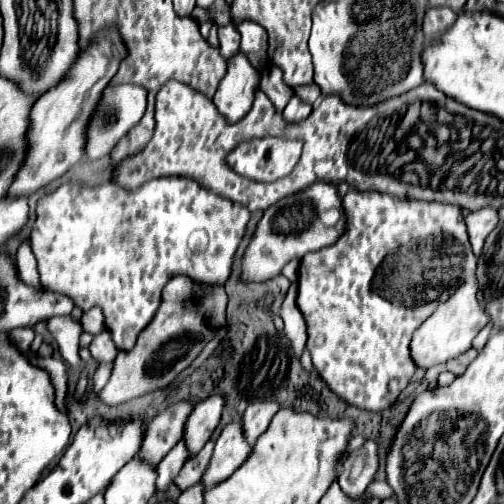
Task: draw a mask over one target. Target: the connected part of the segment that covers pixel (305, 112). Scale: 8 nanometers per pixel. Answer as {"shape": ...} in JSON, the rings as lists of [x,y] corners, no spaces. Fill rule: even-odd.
{"shape":[[[292,97],[290,99],[290,103],[286,105],[286,109],[284,109],[284,119],[288,119],[288,121],[302,121],[302,119],[306,119],[308,115],[310,115],[310,111],[312,111],[312,107],[308,105],[308,103],[304,103],[300,97]]]}

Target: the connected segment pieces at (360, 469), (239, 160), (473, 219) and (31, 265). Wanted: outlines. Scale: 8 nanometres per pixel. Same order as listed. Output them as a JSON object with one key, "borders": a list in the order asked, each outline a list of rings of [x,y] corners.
{"borders":[[[[366,441],[358,451],[352,451],[342,463],[338,485],[348,497],[360,497],[374,479],[378,469],[378,445]]],[[[262,137],[240,143],[228,153],[228,167],[254,181],[272,183],[286,177],[302,155],[302,141],[286,137]]],[[[484,207],[480,211],[468,213],[466,215],[466,225],[468,225],[468,235],[470,235],[470,243],[472,243],[474,255],[480,255],[486,237],[498,225],[498,209]]],[[[22,241],[20,247],[18,247],[18,253],[16,253],[16,265],[18,265],[18,273],[20,277],[40,289],[40,281],[38,281],[38,271],[36,271],[36,259],[32,255],[32,249],[30,249],[30,241]]]]}

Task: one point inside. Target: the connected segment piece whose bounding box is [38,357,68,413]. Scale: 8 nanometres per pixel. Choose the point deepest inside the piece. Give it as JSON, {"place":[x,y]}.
{"place":[58,370]}

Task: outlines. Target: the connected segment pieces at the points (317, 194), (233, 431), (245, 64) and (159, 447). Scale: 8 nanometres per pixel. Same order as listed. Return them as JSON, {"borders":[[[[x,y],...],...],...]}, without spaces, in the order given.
{"borders":[[[[316,181],[310,187],[302,189],[300,193],[280,199],[276,205],[264,211],[256,227],[256,233],[244,253],[244,261],[242,261],[244,279],[246,281],[268,281],[276,277],[290,259],[302,259],[306,253],[320,251],[322,247],[334,245],[346,231],[346,217],[334,227],[328,227],[320,219],[320,213],[328,209],[342,211],[342,199],[338,197],[338,189],[334,183]]],[[[232,421],[228,423],[214,447],[214,455],[210,459],[208,471],[204,473],[204,487],[214,487],[216,483],[228,479],[250,455],[252,447],[246,443],[244,439],[244,431],[242,431],[242,421]]],[[[236,53],[228,61],[226,75],[220,81],[212,103],[230,123],[236,123],[250,111],[258,83],[260,73],[250,65],[244,53]]],[[[184,401],[174,403],[166,407],[160,415],[156,415],[146,429],[140,457],[148,463],[158,463],[176,445],[176,441],[184,437],[186,419],[192,413],[192,409],[194,405]]]]}

